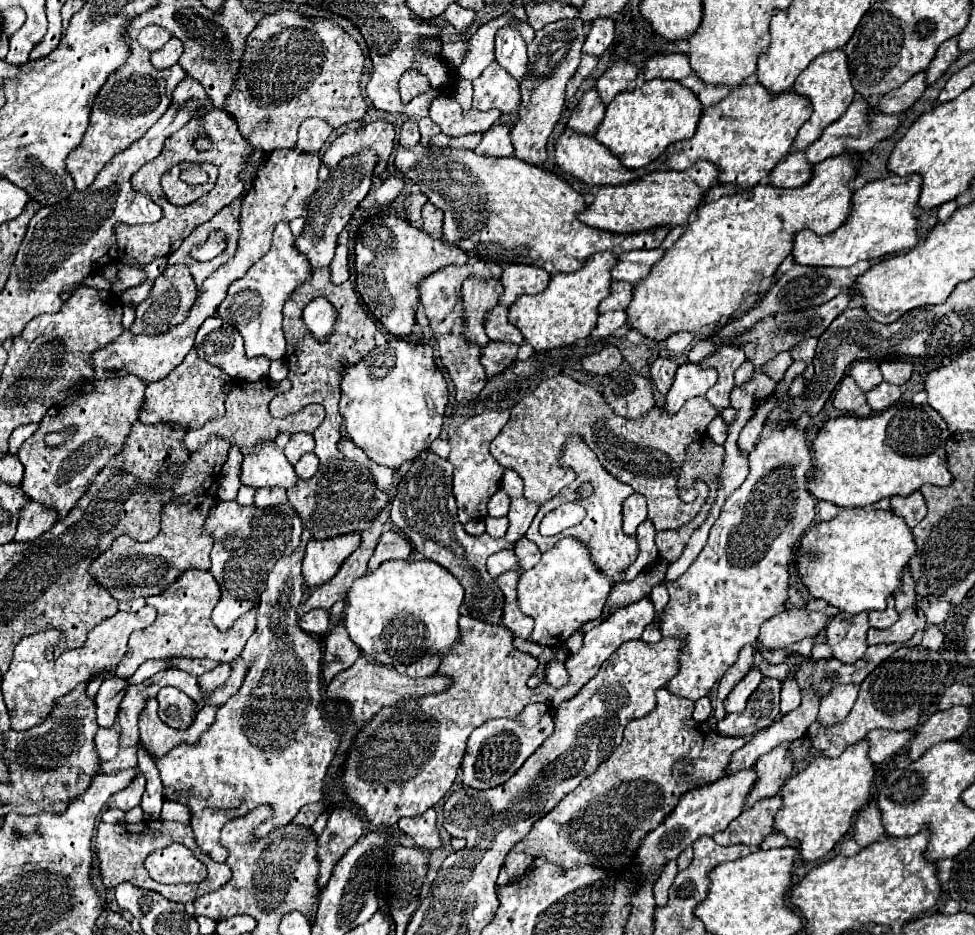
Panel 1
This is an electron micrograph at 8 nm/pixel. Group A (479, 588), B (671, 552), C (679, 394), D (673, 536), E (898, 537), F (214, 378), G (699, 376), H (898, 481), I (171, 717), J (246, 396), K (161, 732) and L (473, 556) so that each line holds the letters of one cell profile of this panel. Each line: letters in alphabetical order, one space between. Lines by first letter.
A L
B D
C G
E
F
H
I
J
K

